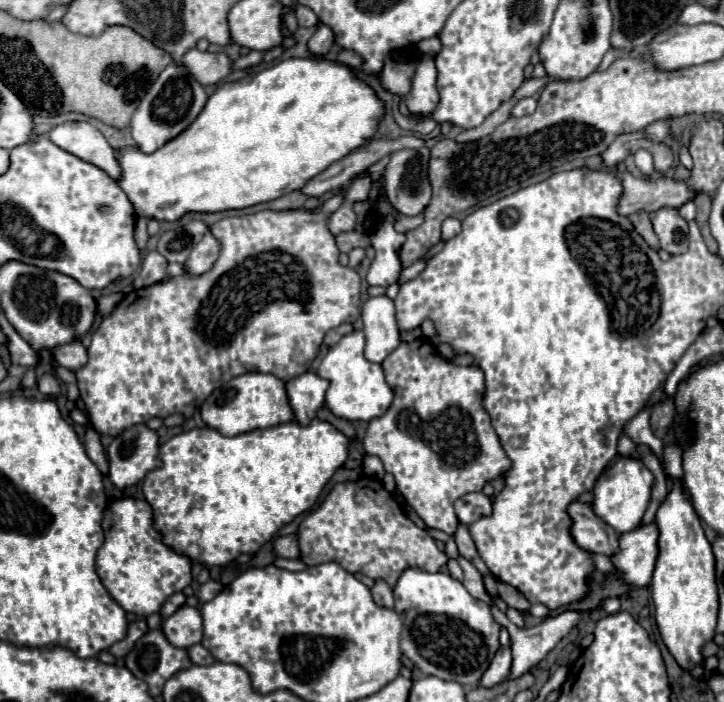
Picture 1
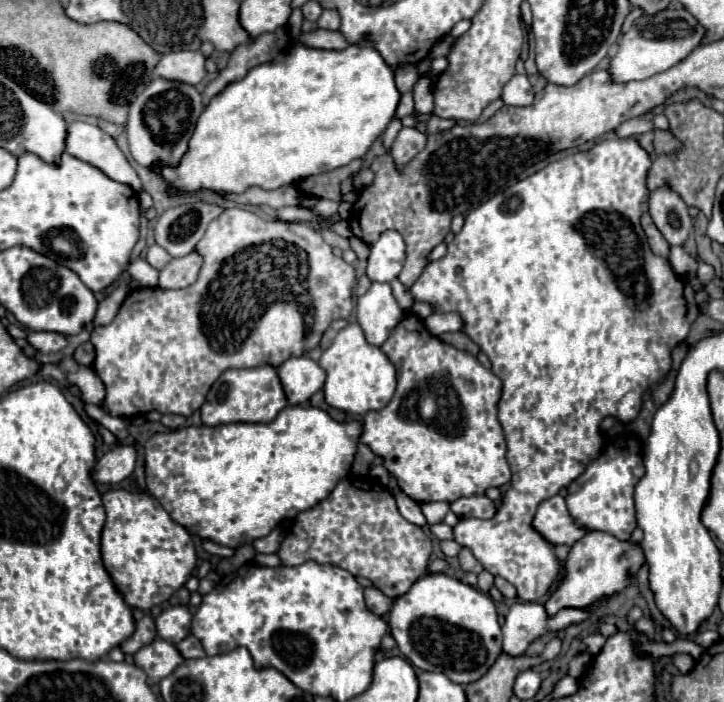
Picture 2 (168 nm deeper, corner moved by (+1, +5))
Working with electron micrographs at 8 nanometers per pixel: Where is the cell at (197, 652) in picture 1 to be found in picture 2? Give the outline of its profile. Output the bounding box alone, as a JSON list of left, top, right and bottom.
[175,634,205,658]

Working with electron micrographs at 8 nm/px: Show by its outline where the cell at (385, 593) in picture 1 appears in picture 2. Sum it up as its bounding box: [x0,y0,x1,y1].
[365,588,393,616]

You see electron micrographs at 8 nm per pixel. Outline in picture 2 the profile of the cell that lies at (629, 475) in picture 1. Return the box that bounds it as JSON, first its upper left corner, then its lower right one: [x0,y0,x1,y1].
[565,436,645,540]

